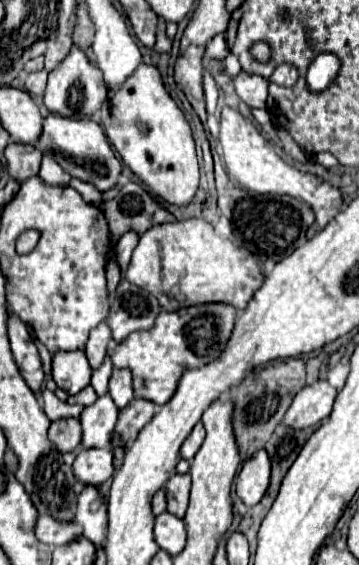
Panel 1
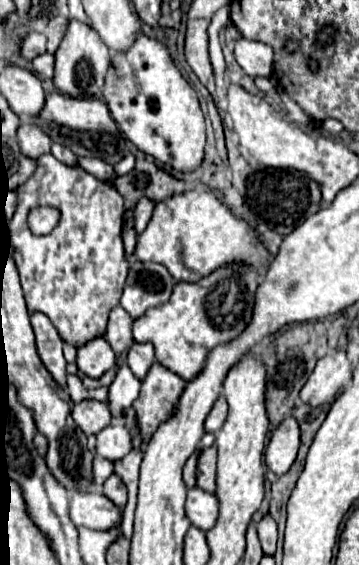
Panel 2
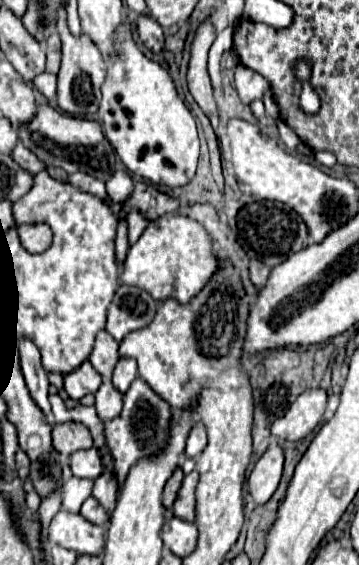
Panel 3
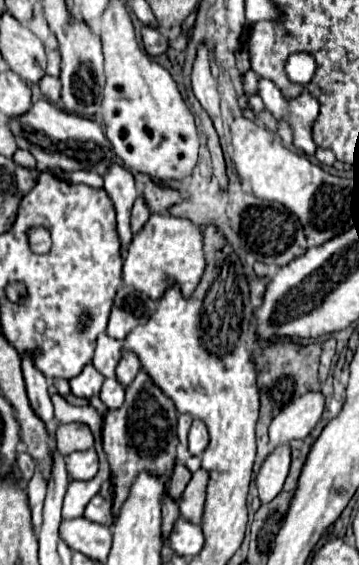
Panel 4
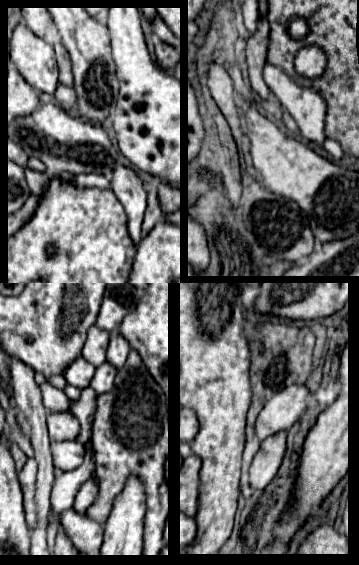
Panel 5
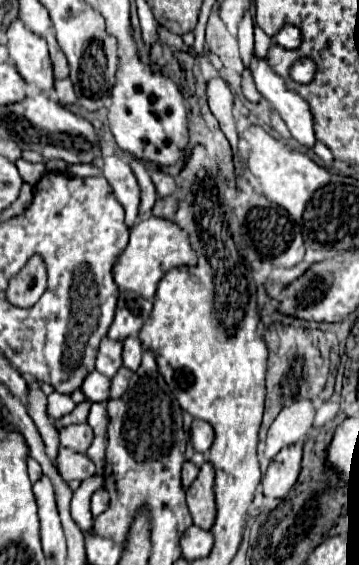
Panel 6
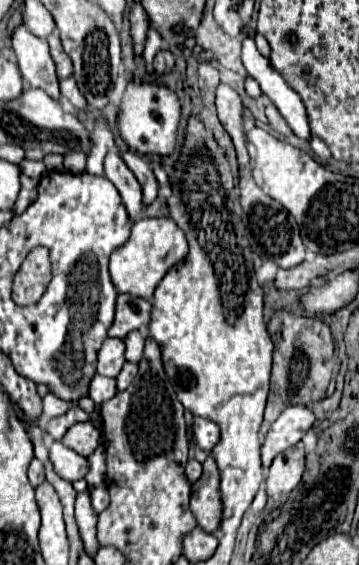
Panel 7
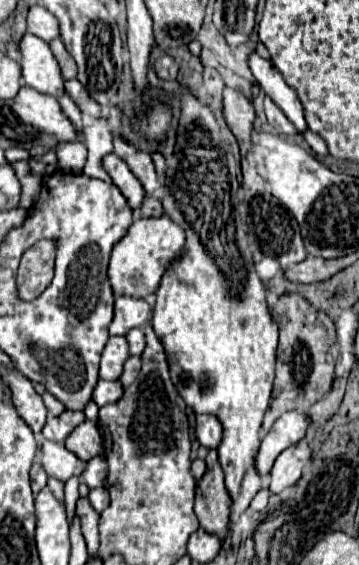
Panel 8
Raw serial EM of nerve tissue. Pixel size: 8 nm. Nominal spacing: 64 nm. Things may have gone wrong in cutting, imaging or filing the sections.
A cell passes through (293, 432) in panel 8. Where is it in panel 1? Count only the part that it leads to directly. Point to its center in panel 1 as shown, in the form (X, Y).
(315, 403)

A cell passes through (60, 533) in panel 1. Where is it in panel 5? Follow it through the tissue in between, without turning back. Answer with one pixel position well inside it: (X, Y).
(88, 536)

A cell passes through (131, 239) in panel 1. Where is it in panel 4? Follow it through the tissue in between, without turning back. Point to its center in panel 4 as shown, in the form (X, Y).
(140, 211)

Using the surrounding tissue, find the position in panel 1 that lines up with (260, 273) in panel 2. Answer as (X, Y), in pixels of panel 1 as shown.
(245, 302)

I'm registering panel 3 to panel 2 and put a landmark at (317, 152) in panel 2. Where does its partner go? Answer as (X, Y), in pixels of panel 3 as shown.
(309, 184)

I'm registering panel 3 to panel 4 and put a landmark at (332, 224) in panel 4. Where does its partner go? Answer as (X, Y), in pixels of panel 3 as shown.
(333, 225)

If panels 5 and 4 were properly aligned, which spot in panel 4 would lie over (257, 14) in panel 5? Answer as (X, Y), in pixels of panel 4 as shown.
(247, 20)

